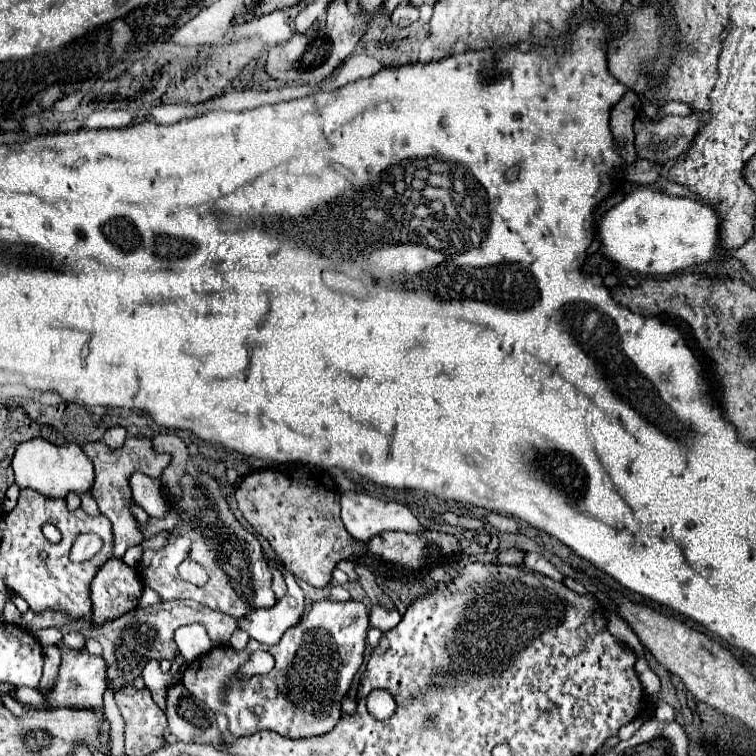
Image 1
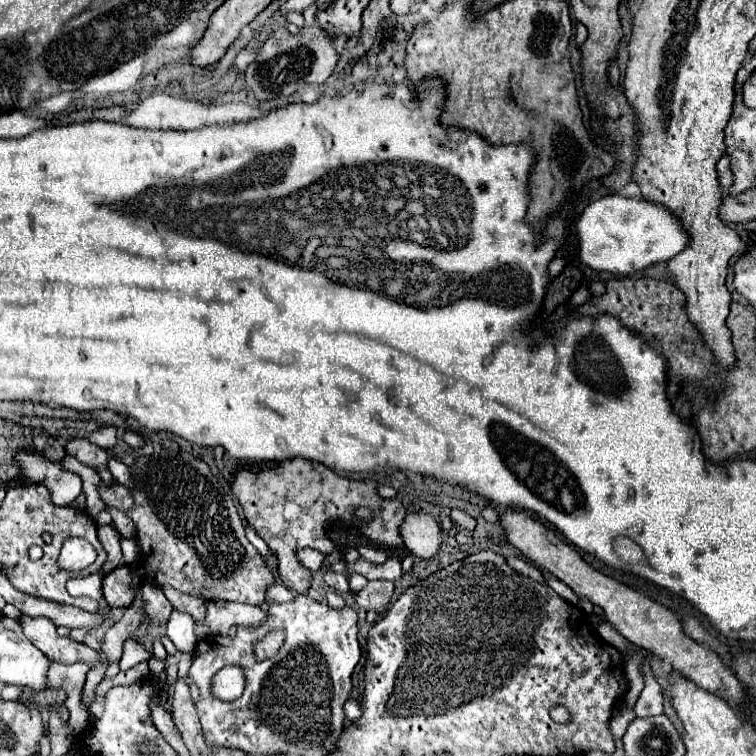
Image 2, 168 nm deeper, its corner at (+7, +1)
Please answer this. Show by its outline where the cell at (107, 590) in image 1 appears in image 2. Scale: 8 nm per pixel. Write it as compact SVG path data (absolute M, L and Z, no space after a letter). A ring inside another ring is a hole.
M124 564L104 576L102 594L110 608L128 608L142 584L144 584L144 576L140 566Z

